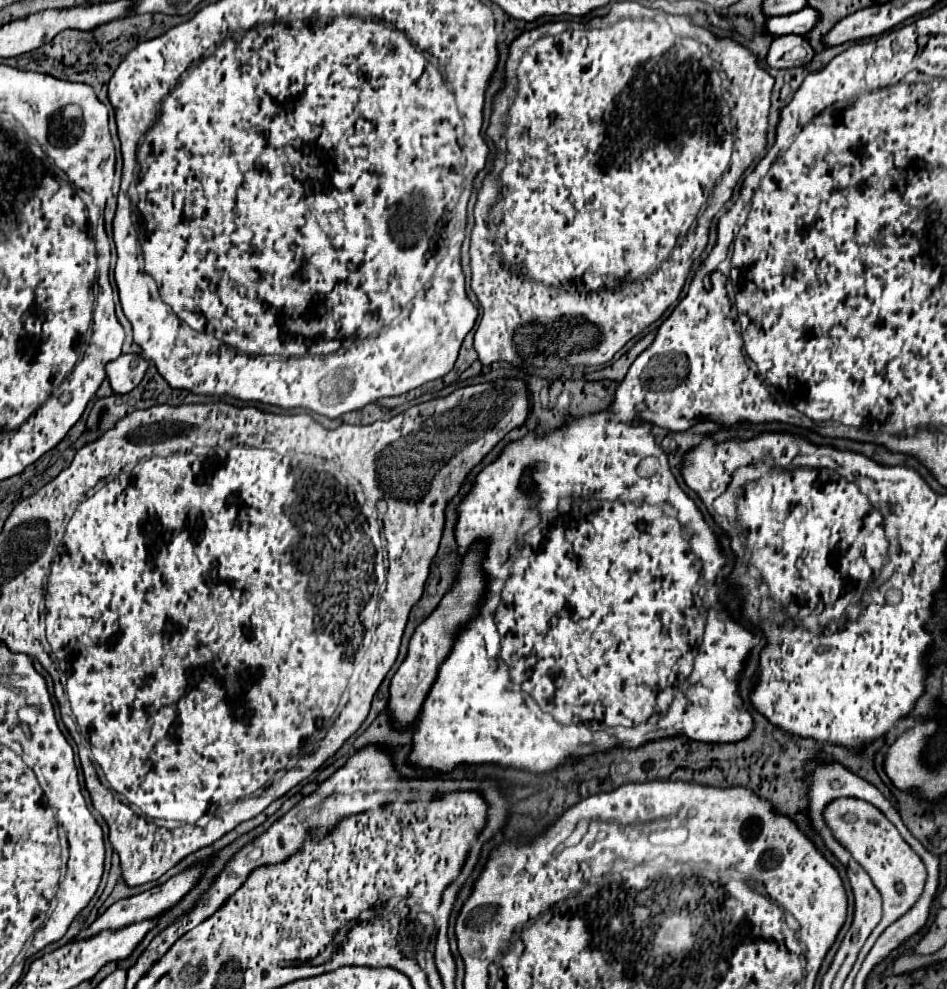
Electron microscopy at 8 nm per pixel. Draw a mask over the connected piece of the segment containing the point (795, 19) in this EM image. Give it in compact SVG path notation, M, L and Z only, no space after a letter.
M805 7L793 15L783 15L783 17L769 17L765 21L765 33L773 37L781 35L805 35L813 23L817 23L817 11L811 7Z

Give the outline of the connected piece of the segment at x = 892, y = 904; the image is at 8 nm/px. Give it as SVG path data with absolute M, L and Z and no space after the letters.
M837 799L833 805L825 809L825 821L837 835L843 847L847 847L853 855L853 859L865 867L869 877L873 879L873 885L879 889L883 897L883 919L875 927L875 931L869 935L861 949L861 963L871 951L873 943L877 941L877 935L881 935L891 923L895 923L899 917L903 917L921 897L925 889L925 865L919 859L919 855L903 841L899 831L889 823L889 819L881 817L881 811L877 811L871 803L861 799Z

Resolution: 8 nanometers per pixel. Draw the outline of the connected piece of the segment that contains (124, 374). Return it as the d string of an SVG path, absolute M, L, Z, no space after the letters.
M121 355L119 359L107 363L105 371L113 393L125 395L133 391L141 383L147 367L149 363L139 355Z

